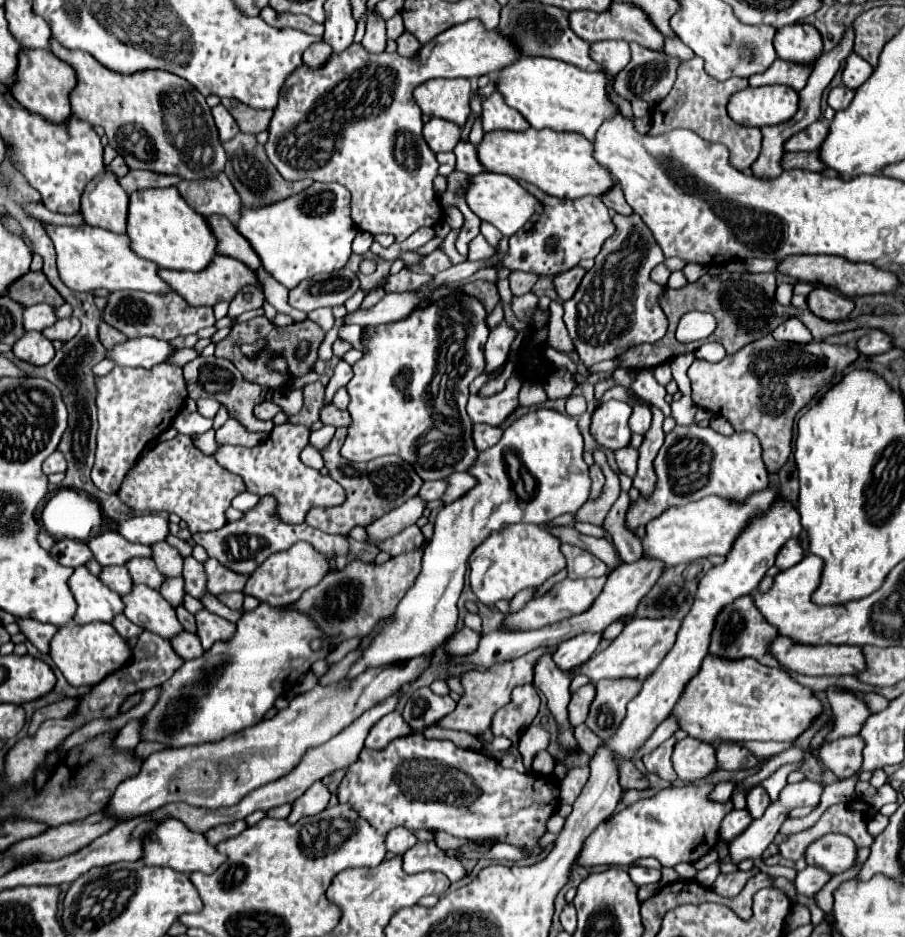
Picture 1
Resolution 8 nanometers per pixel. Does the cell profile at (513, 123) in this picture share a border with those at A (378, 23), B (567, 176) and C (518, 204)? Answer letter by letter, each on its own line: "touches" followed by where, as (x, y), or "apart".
A: apart
B: touches (507, 130)
C: apart

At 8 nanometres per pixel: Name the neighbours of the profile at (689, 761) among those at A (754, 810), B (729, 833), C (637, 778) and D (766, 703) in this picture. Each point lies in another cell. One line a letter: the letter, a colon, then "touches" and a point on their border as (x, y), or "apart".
A: apart
B: apart
C: apart
D: touches (698, 738)

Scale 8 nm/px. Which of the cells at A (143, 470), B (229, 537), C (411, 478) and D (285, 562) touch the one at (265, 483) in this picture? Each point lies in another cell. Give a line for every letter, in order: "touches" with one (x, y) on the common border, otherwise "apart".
A: touches (231, 472)
B: touches (275, 512)
C: touches (329, 506)
D: apart

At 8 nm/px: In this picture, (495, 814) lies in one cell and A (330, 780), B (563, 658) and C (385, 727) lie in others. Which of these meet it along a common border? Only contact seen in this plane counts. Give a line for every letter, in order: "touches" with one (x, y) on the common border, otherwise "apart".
A: touches (340, 782)
B: apart
C: touches (388, 743)

